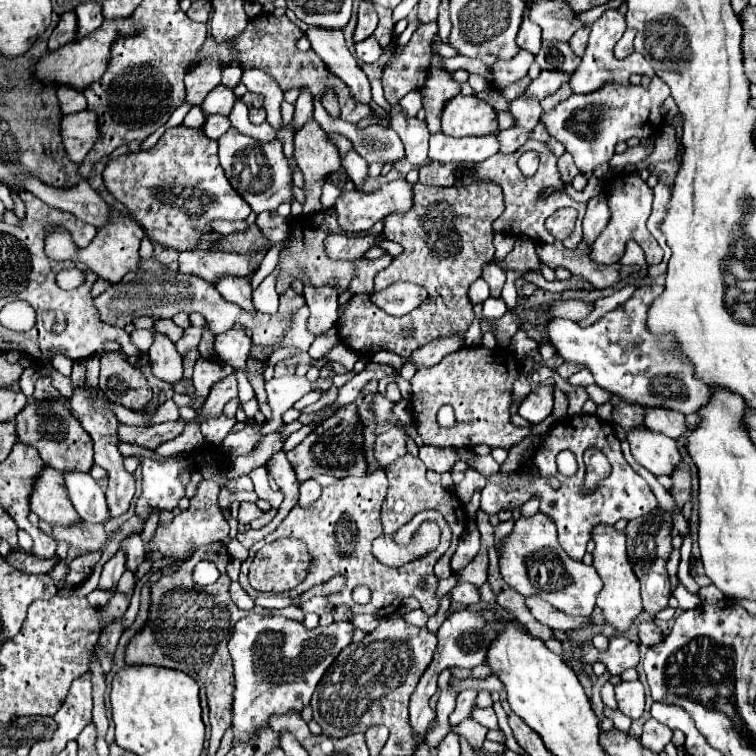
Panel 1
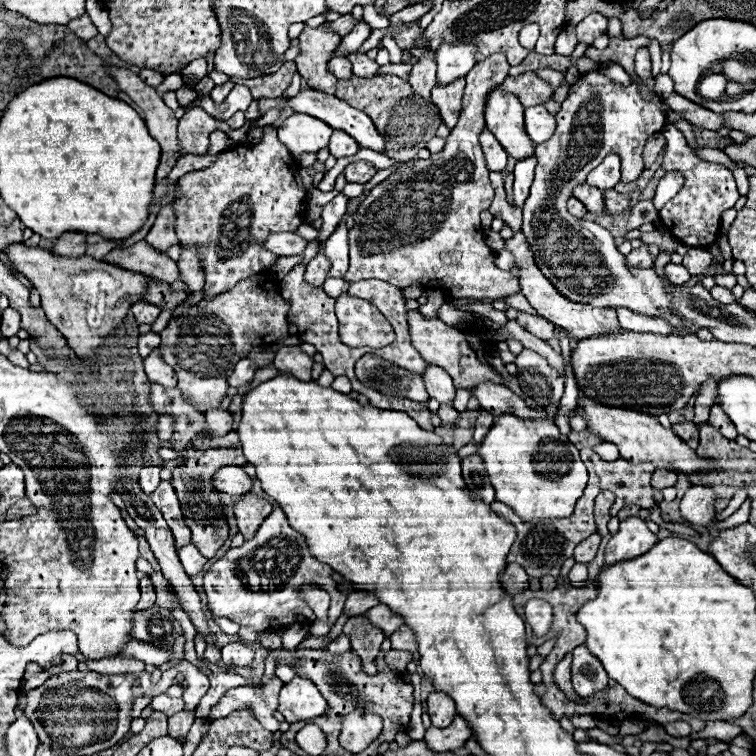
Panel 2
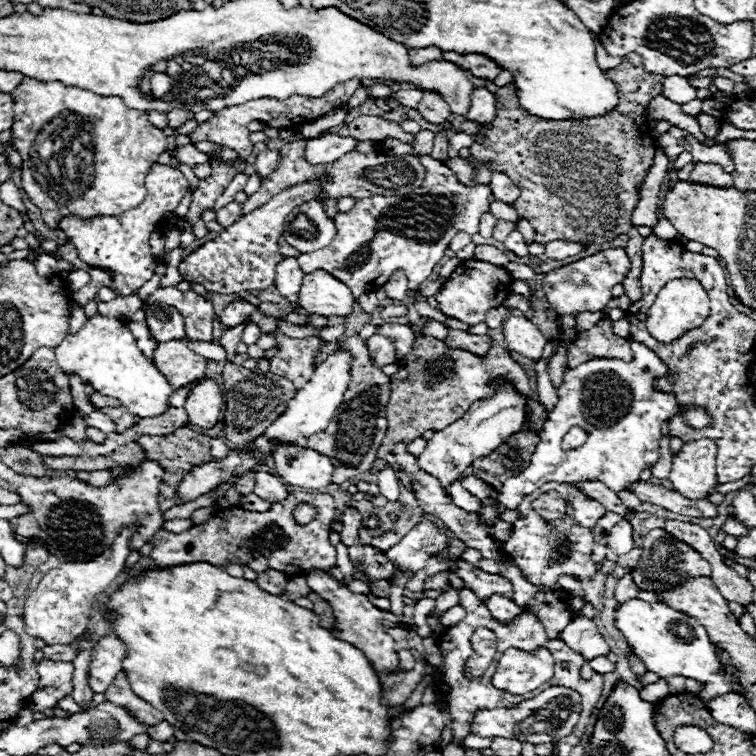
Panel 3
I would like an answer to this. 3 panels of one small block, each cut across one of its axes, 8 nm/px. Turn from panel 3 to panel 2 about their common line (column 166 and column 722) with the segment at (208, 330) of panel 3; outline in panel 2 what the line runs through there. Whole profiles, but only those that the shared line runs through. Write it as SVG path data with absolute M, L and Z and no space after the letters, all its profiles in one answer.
M714 286L714 288L710 290L710 294L712 294L718 302L722 302L722 304L732 304L732 302L738 302L738 300L732 296L732 292L730 292L728 288L722 288L722 286Z

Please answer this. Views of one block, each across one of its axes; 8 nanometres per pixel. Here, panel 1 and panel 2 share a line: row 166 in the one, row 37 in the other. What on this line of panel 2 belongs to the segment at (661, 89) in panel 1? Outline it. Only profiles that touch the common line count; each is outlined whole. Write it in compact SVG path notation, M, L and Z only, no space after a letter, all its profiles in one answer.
M590 14L576 26L576 36L578 42L592 44L592 40L606 34L606 30L608 30L608 20L602 14Z

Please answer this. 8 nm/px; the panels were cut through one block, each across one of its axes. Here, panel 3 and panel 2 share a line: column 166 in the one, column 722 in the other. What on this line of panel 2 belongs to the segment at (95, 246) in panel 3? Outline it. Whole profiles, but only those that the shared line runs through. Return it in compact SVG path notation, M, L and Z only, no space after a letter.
M692 148L690 150L668 150L660 168L664 168L666 172L680 170L684 174L684 182L686 182L680 188L680 192L674 198L670 198L668 204L664 204L664 208L660 210L662 224L682 244L706 248L708 244L712 244L718 238L716 232L720 230L720 214L728 208L734 208L734 204L740 198L732 172L722 164L706 162L706 160L698 158L692 152Z

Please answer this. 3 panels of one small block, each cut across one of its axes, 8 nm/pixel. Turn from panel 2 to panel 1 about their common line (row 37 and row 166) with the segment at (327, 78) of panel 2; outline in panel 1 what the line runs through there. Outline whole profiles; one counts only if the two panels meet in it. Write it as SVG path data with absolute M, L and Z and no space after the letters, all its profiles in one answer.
M310 118L294 136L294 158L304 176L304 212L320 212L324 178L342 166L338 146L330 142L320 124Z

